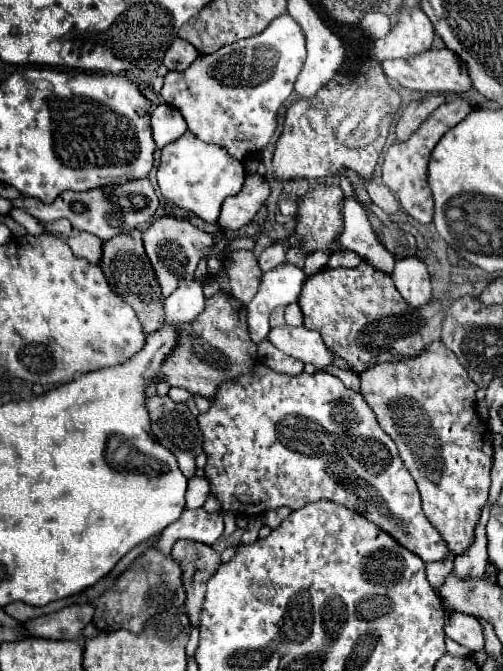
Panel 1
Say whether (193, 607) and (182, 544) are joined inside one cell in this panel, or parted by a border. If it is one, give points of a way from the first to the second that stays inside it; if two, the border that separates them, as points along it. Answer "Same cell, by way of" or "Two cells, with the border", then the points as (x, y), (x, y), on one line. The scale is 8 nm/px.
Same cell, by way of (189, 573)

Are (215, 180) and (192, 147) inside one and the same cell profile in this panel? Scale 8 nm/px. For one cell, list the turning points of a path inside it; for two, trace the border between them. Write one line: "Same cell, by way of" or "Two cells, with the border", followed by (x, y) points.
Same cell, by way of (197, 169)

